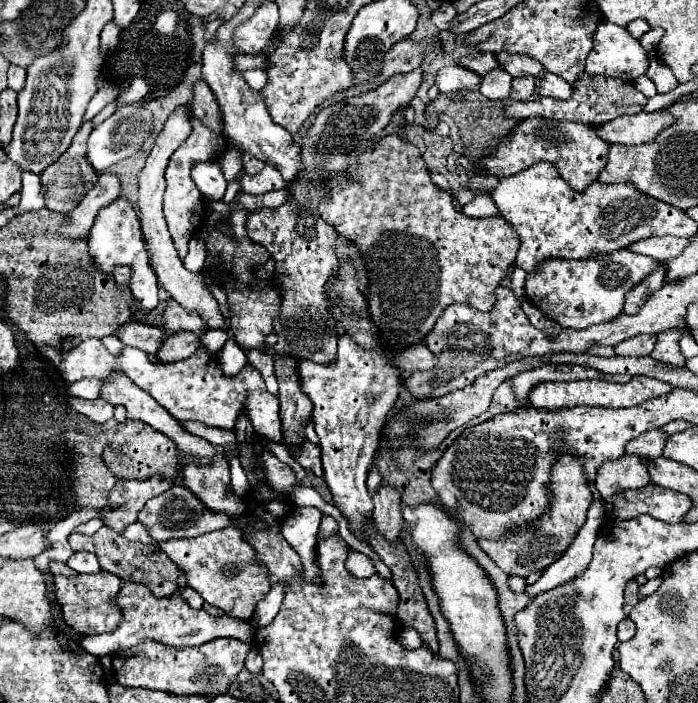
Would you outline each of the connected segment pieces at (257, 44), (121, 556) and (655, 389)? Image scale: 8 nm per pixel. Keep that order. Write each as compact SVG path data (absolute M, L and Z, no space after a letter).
M263 2L255 14L235 28L233 42L240 54L257 56L263 51L279 24L279 10L275 2Z
M105 526L101 530L97 530L93 536L83 536L83 534L69 536L69 544L71 544L73 552L95 554L99 558L99 564L105 570L117 574L121 580L145 584L155 596L167 596L167 594L175 592L175 578L179 576L179 568L155 544L143 544L143 542L127 540L125 536L115 534L115 530L107 530Z
M635 376L627 384L611 384L603 380L579 380L579 382L543 382L537 384L535 390L529 392L529 402L535 408L545 408L545 410L557 410L557 408L571 408L571 406L605 406L605 408L625 408L625 406L637 406L645 400L663 396L671 392L673 388L657 378L649 376Z

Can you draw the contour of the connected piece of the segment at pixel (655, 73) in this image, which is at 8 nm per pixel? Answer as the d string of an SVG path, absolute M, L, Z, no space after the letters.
M653 58L651 60L651 66L647 70L647 76L655 82L657 92L671 92L673 88L679 86L679 80L673 76L673 72L659 58Z

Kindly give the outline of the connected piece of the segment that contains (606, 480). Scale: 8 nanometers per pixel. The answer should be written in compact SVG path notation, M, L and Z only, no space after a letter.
M625 454L623 458L605 462L597 470L595 486L603 500L623 492L623 490L639 490L649 484L649 472L647 472L647 460L641 460L639 456Z

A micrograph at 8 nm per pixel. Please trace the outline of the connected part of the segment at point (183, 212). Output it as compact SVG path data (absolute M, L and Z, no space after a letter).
M191 118L191 136L173 152L169 166L165 170L165 180L167 180L167 190L165 190L165 204L163 204L163 212L167 218L167 226L169 226L169 234L175 242L175 248L179 252L179 258L183 260L187 256L187 242L191 238L191 234L195 230L199 230L197 226L205 224L205 200L203 194L199 194L199 188L195 186L195 182L191 180L191 168L197 162L211 162L211 160L219 160L219 156L227 150L227 142L223 136L213 136L213 130L209 130L207 126L203 126L203 122L199 122L197 118Z

